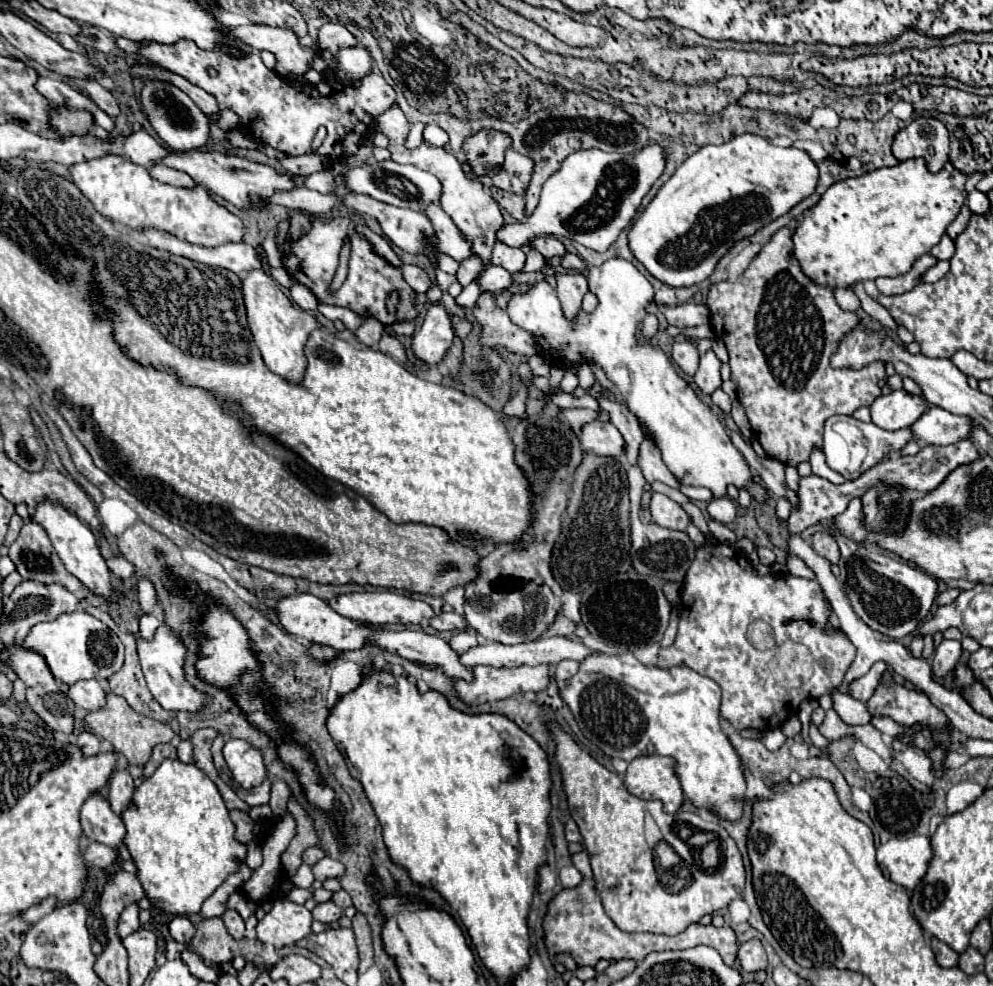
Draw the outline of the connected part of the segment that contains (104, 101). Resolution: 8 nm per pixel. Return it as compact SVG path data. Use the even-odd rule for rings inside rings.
M86 80L84 82L86 92L90 94L90 98L110 116L110 118L118 118L120 116L120 106L116 102L116 98L98 82L98 80Z

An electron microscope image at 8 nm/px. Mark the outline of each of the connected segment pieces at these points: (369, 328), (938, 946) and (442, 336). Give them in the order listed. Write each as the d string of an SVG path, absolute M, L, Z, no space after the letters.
M366 318L366 322L356 330L356 338L364 344L364 346L370 346L370 348L378 348L378 342L382 338L382 332L384 332L384 326L374 320L374 318Z
M930 938L930 946L932 946L932 950L934 950L934 954L936 954L936 962L938 962L940 966L944 966L944 968L956 966L956 962L958 962L958 952L954 952L948 944L944 944L944 942L938 940L938 938Z
M430 306L420 330L412 334L412 352L416 360L438 366L454 340L454 330L444 306Z

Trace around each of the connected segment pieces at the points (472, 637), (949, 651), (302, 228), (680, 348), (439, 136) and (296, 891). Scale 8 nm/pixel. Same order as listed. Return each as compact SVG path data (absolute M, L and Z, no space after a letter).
M462 630L458 632L452 640L450 640L450 646L458 652L458 654L464 654L468 652L470 648L478 646L478 638L476 638L476 632L474 630Z
M942 640L942 644L936 648L936 654L932 660L932 672L936 676L944 676L958 664L960 654L962 654L960 640Z
M304 212L294 214L294 216L292 216L292 222L290 222L290 236L292 236L292 238L302 236L302 234L308 230L308 226L310 226L308 214L304 214Z
M674 342L672 346L672 362L680 366L686 376L694 376L698 370L698 352L690 342Z
M426 126L424 130L424 142L434 148L442 148L449 141L449 137L440 126Z
M292 888L286 896L294 904L304 904L308 898L312 898L312 890L302 890L302 888Z

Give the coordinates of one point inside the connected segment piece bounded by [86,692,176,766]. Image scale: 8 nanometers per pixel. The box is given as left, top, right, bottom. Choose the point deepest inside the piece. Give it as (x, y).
(131, 734)

